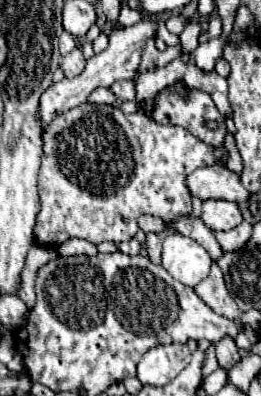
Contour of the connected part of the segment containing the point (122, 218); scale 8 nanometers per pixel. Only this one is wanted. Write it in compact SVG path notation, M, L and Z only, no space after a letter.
M83 103L63 115L57 115L43 129L43 157L39 169L39 197L41 211L35 225L35 241L39 245L51 245L53 249L71 237L91 243L103 241L129 241L137 233L139 215L155 215L165 221L191 213L191 195L185 187L185 177L203 165L217 161L225 163L227 151L213 149L193 137L187 129L175 125L157 125L143 111L125 115L113 105Z

